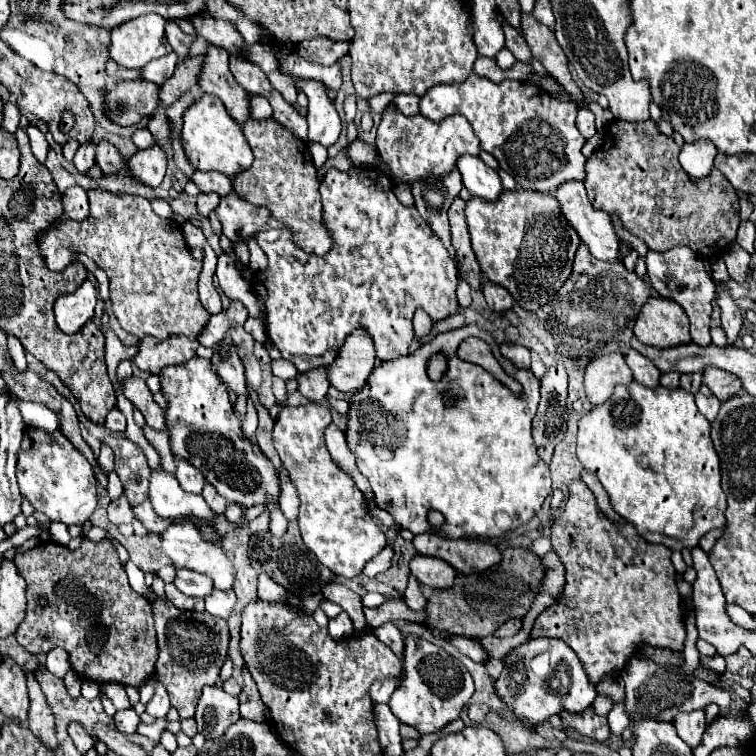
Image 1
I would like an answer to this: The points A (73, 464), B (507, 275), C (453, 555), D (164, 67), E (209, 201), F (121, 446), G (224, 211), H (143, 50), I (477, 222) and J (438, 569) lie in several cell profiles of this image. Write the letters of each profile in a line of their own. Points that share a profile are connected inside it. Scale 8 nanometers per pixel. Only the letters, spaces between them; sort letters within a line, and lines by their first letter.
A
B I
C
D
E
F
G
H
J

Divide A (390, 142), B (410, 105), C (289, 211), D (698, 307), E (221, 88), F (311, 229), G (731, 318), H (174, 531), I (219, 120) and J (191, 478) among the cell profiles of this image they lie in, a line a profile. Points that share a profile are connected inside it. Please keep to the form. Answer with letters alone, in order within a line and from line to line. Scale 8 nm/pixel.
A
B
C F
D
E
G
H
I
J

